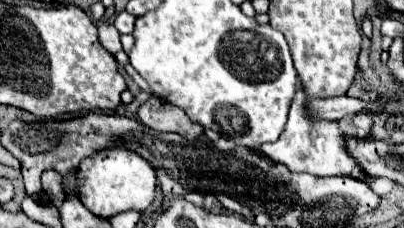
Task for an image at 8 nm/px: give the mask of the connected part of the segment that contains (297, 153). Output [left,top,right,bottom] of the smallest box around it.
[263,87,355,177]

